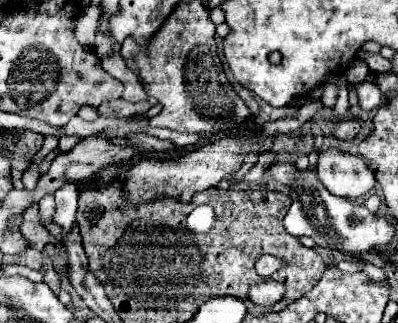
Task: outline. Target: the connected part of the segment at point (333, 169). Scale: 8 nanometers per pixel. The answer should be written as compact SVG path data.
M329 148L317 154L315 170L323 186L331 194L343 198L365 198L375 186L373 168L361 156L347 154L337 148Z

